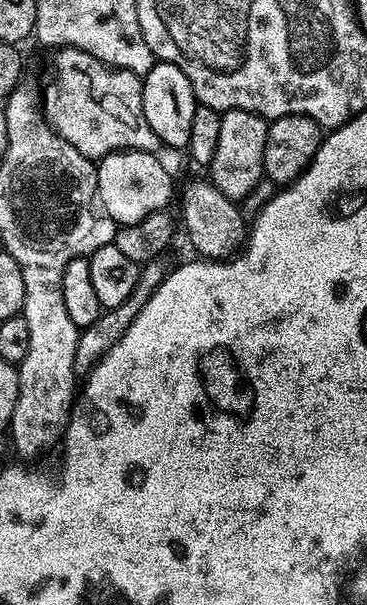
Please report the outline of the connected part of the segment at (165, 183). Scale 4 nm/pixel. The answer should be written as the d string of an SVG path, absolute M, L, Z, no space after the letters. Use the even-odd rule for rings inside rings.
M118 150L99 159L97 198L104 211L120 226L138 224L159 210L168 210L172 198L172 178L168 170L156 159L155 153L146 150Z

